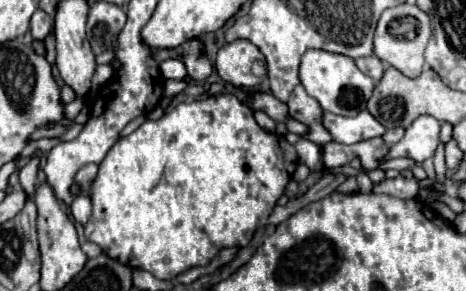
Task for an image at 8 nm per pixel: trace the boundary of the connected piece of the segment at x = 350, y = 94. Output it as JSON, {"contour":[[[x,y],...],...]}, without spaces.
{"contour":[[[308,50],[300,60],[300,82],[306,92],[318,100],[324,112],[340,114],[340,116],[356,116],[366,110],[366,102],[372,96],[374,80],[362,74],[354,60],[342,54],[332,54],[324,50]]]}

